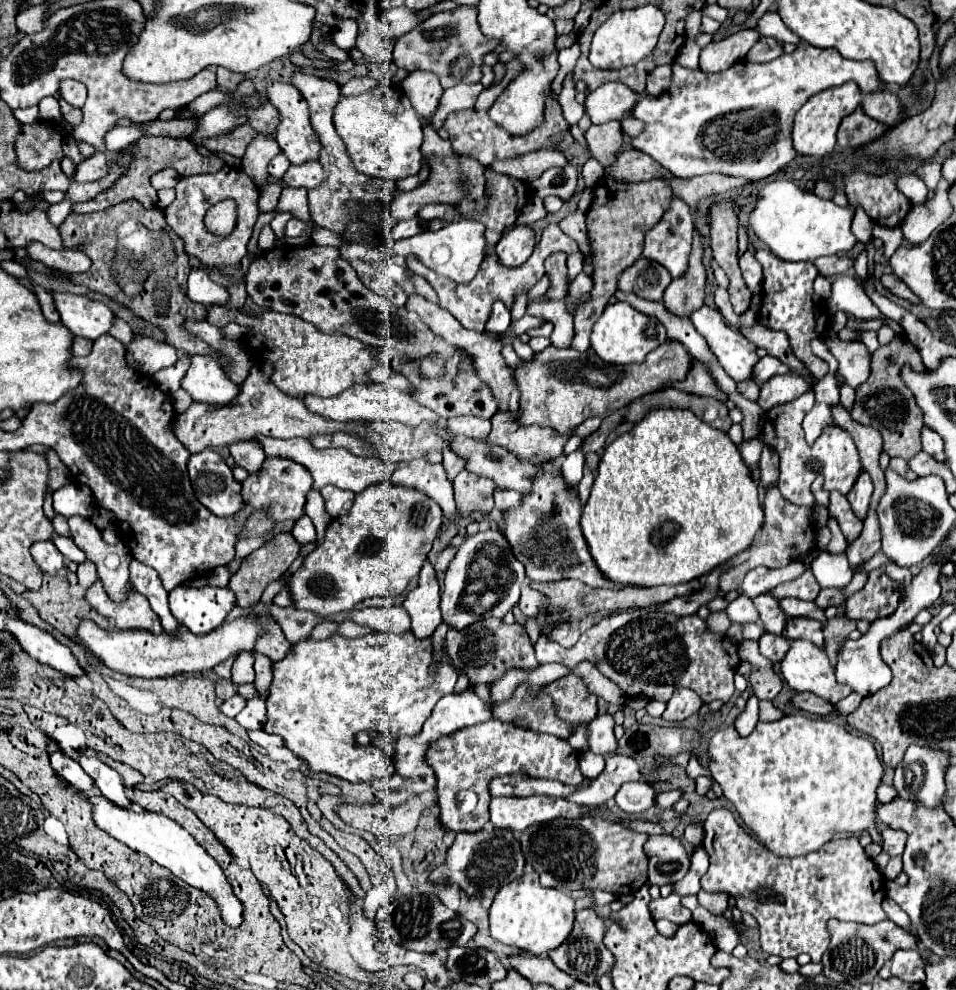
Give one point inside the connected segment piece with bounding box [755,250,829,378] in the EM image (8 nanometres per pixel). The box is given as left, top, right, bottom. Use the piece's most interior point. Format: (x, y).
(789, 304)

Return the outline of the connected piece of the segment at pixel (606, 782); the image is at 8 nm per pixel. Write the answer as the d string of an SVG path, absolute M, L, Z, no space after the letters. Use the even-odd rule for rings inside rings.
M611 754L605 758L603 772L597 778L593 778L587 788L579 790L577 796L567 798L567 800L581 804L581 806L601 806L609 798L615 796L615 792L621 788L621 784L639 780L639 778L641 778L639 766L631 756Z

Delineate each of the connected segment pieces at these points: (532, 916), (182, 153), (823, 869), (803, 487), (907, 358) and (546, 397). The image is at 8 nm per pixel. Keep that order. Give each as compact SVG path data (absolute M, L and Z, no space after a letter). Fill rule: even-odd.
M523 874L521 878L505 884L489 908L491 936L507 946L529 950L535 956L553 950L563 944L567 932L571 932L575 920L575 900L555 888L543 888L539 884L539 874Z
M145 136L145 138L139 138L135 142L135 162L131 166L131 170L125 174L125 178L121 178L111 190L105 190L103 194L95 196L93 200L87 200L87 202L77 202L73 204L73 212L97 212L97 210L105 210L109 206L115 206L123 200L139 200L145 208L153 208L155 206L155 192L149 184L149 178L157 172L161 172L163 168L175 168L179 172L179 176L193 176L193 174L203 174L203 172L217 172L221 170L225 164L219 156L213 156L213 158L205 158L199 154L199 150L191 144L191 140L187 138L153 138L153 136Z
M727 808L713 810L703 828L703 848L711 856L711 866L701 878L701 888L705 892L729 892L735 898L735 906L759 922L760 945L769 955L797 958L801 952L807 952L811 962L821 962L829 946L825 930L829 918L863 924L887 918L881 908L885 898L883 876L875 870L871 858L865 856L857 836L833 838L821 850L799 858L775 858L735 822L735 816ZM831 870L833 894L821 894L821 878L831 878Z
M805 392L803 396L799 396L793 402L771 408L767 412L763 428L761 428L763 442L779 454L779 490L781 490L783 498L787 498L789 502L793 502L797 506L813 504L811 484L817 476L825 478L823 490L829 490L829 492L837 490L841 494L847 494L851 490L851 486L855 484L855 478L861 468L859 454L857 454L857 448L855 448L851 436L847 432L843 432L839 426L825 426L813 446L809 446L805 442L801 420L813 408L813 404L815 404L815 394Z
M895 338L887 346L879 346L877 352L871 356L871 376L867 382L855 388L855 404L849 410L851 418L855 418L861 424L873 426L883 436L883 450L889 456L899 458L913 458L921 446L919 446L919 430L923 428L923 416L919 414L919 408L915 406L915 400L911 398L911 392L907 386L903 386L899 378L899 366L901 362L907 362L915 370L923 370L919 348L913 346L909 340Z
M677 340L663 342L659 348L649 352L641 364L605 364L593 352L547 346L543 352L535 352L533 360L523 360L521 366L513 368L513 378L521 392L517 422L521 426L547 426L565 436L583 420L607 418L631 400L659 390L663 382L681 382L689 374L691 366L691 354Z

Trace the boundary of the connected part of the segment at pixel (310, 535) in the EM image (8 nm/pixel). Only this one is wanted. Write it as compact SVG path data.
M309 516L299 518L299 520L295 522L291 534L293 534L295 540L301 542L301 544L309 544L309 542L313 542L313 540L315 540L315 526L313 526L311 518L309 518Z

